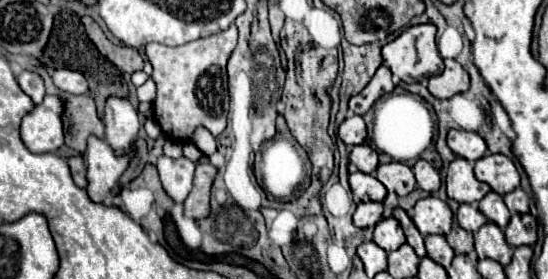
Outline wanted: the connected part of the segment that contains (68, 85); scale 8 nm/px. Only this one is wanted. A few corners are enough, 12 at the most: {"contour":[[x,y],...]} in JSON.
{"contour":[[57,69],[53,83],[71,95],[89,91],[79,71]]}

